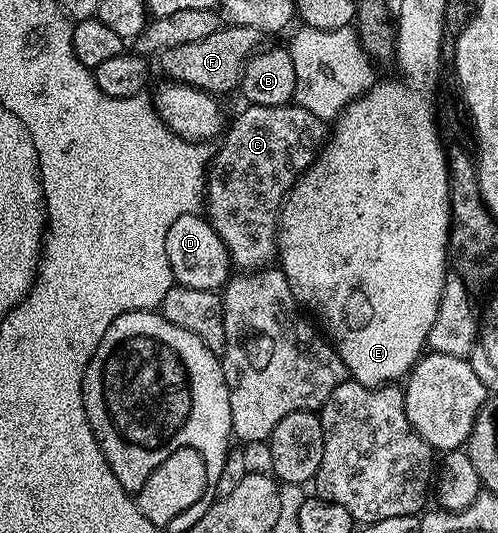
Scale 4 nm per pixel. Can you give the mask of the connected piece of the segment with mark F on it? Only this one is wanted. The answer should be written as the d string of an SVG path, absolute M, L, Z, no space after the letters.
M227 25L198 42L180 44L166 49L159 55L158 61L167 79L188 84L218 96L233 87L235 89L241 83L242 70L246 67L246 61L257 51L261 45L260 41L262 41L262 35L256 28Z

